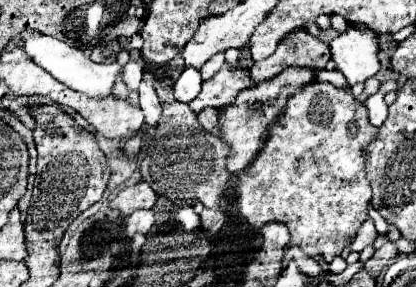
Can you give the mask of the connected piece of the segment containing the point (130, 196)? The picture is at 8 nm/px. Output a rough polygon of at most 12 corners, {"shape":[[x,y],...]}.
{"shape":[[146,182],[122,190],[110,202],[124,216],[158,200]]}

